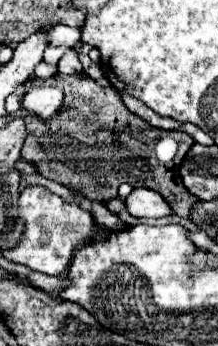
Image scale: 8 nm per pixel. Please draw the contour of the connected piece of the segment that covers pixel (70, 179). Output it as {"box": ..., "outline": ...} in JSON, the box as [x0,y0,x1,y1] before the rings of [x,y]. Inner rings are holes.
{"box":[22,75,198,217],"outline":[[[54,75],[46,79],[44,83],[38,83],[34,79],[26,81],[26,87],[34,85],[52,85],[60,87],[64,91],[64,103],[60,111],[48,119],[40,121],[34,117],[26,117],[26,141],[22,147],[22,157],[26,161],[36,163],[38,173],[46,179],[52,179],[56,183],[62,183],[66,187],[78,189],[84,197],[92,201],[108,201],[116,197],[116,189],[120,183],[130,183],[132,187],[150,187],[158,191],[174,209],[176,215],[188,217],[190,209],[198,199],[192,193],[186,193],[182,179],[180,179],[180,163],[188,149],[194,145],[194,139],[180,131],[164,131],[148,125],[138,115],[130,113],[126,105],[122,103],[120,93],[114,87],[100,87],[94,79],[86,75]],[[128,131],[142,143],[150,147],[150,151],[156,147],[156,143],[162,137],[174,137],[178,141],[178,155],[170,163],[160,163],[156,157],[142,159],[140,155],[126,151],[118,145],[116,133]]]}

